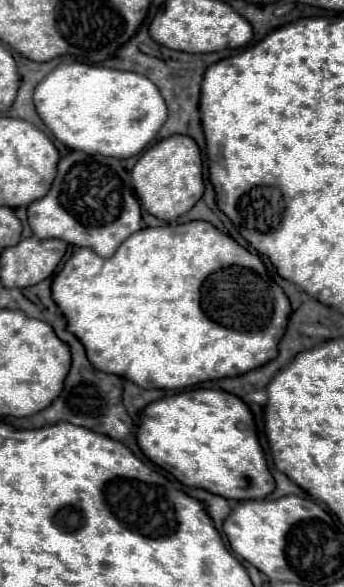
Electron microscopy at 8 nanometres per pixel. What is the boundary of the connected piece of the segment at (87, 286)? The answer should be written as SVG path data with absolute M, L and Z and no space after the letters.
M194 220L194 222L186 222L186 224L168 224L168 226L160 226L160 228L142 228L136 234L128 236L118 246L114 256L110 256L110 258L100 258L90 248L78 248L68 258L64 268L56 274L56 278L52 282L52 298L68 322L66 330L72 332L84 344L86 356L96 370L126 378L126 380L138 384L140 388L160 388L160 390L180 390L180 388L188 388L188 386L194 386L194 384L200 384L206 380L218 380L218 378L226 378L226 376L246 374L246 372L270 362L272 358L278 356L278 342L284 336L286 322L290 316L290 302L288 302L286 294L282 292L282 288L268 276L262 260L256 254L242 248L234 238L220 232L210 222L202 222L202 220Z

